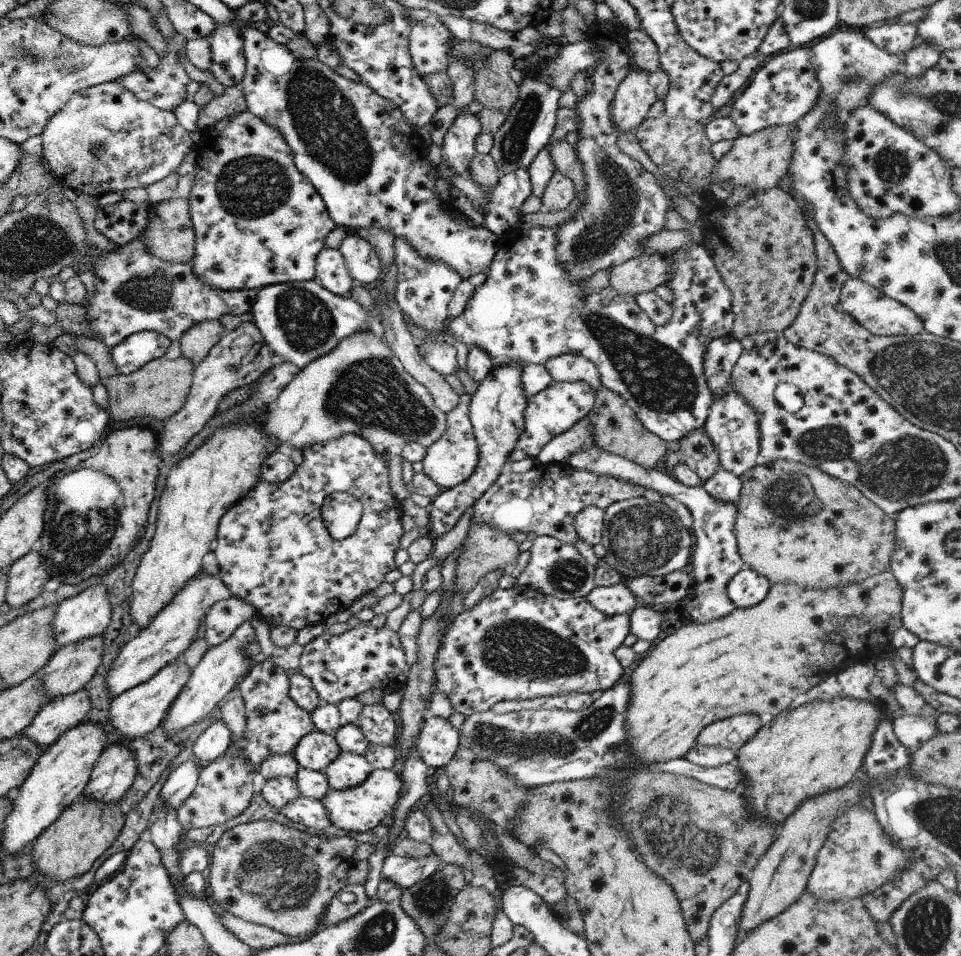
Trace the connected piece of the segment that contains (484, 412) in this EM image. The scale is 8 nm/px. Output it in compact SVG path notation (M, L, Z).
M501 364L492 366L489 374L481 380L479 386L471 395L467 418L473 428L473 438L477 442L477 466L471 472L471 476L454 486L442 489L427 506L428 525L425 530L433 539L445 532L449 532L459 516L472 506L483 494L492 482L497 480L501 472L501 466L507 462L509 452L514 449L521 432L523 432L523 409L526 405L525 394L521 388L521 370L523 364Z

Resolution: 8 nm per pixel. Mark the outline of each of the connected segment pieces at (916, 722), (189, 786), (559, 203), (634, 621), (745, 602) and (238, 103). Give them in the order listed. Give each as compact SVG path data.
M932 712L932 715L927 716L927 718L903 714L892 720L891 732L896 742L905 746L912 753L923 742L936 735L938 732L936 718L937 714L935 712Z
M191 758L174 768L165 778L165 782L159 790L160 799L167 806L171 806L173 810L177 810L193 792L193 788L197 784L200 767L199 762Z
M554 171L553 176L547 182L547 186L543 188L540 198L540 211L565 210L571 204L573 198L575 198L573 182L559 171Z
M637 605L629 612L629 634L638 640L653 642L661 630L664 608Z
M743 566L725 587L729 600L737 608L749 608L765 598L770 582L751 567Z
M239 85L224 87L223 93L213 96L207 106L198 109L197 128L204 130L227 116L237 116L246 110L246 102Z

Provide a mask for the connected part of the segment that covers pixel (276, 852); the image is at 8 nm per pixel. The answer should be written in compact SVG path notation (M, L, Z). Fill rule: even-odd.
M249 821L226 830L209 850L210 898L223 911L247 922L265 925L289 938L310 937L319 927L327 903L338 890L347 884L347 871L354 864L351 854L357 842L349 836L327 838L324 835L311 836L291 826L275 821Z

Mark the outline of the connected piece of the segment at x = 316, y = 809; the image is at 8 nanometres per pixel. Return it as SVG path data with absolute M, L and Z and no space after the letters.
M297 796L295 801L287 802L278 811L287 820L295 821L295 824L301 824L305 828L322 831L323 828L327 828L330 825L329 820L327 820L327 812L325 812L321 801L307 797Z

